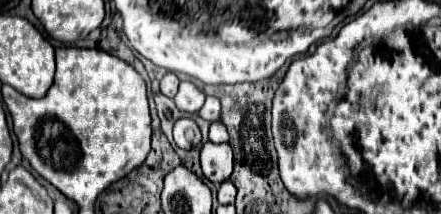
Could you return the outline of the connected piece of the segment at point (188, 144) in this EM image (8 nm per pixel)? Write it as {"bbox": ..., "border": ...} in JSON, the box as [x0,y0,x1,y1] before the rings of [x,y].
{"bbox":[174,117,200,149],"border":[[[182,117],[176,121],[174,125],[174,141],[180,149],[192,149],[200,143],[200,129],[196,125],[196,121],[188,119],[188,117]]]}

